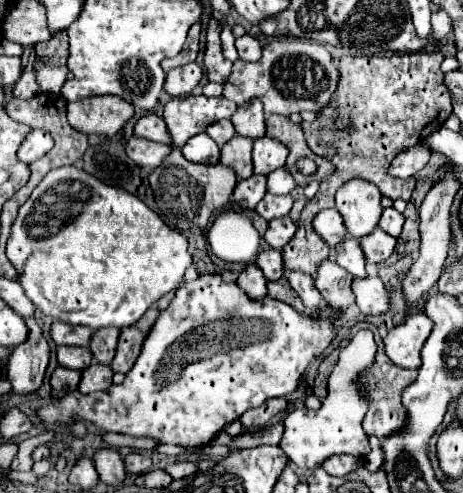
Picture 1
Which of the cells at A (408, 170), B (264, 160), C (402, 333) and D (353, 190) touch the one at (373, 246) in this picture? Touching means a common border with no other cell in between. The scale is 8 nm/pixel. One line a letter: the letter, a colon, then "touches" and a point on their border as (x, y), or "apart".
A: apart
B: apart
C: apart
D: touches (369, 232)

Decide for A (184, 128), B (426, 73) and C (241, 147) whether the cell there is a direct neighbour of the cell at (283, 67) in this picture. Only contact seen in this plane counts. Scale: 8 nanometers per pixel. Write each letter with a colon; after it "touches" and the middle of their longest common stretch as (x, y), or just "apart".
A: touches (230, 100)
B: touches (335, 90)
C: apart

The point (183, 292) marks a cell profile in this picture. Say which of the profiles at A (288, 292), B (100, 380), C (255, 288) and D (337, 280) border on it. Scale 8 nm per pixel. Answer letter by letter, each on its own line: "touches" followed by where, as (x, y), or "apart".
A: touches (287, 303)
B: touches (94, 391)
C: touches (248, 294)
D: touches (334, 307)

